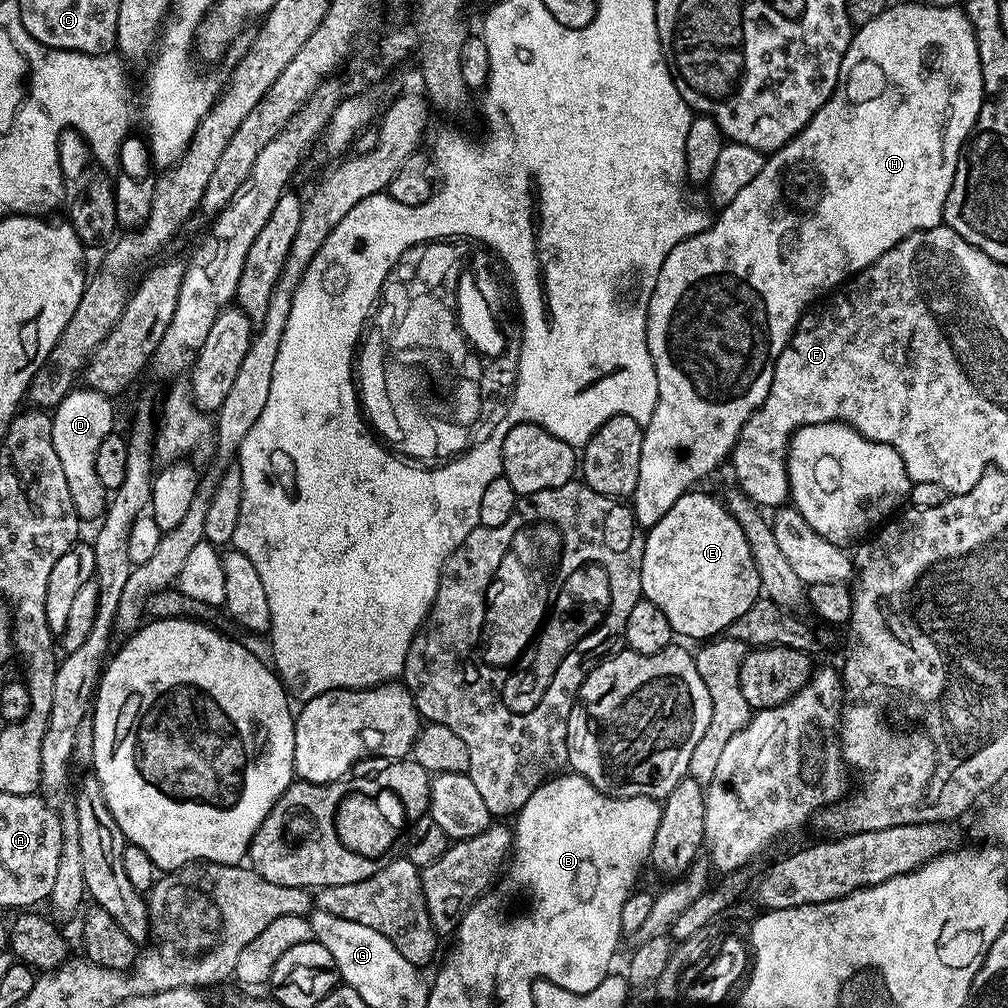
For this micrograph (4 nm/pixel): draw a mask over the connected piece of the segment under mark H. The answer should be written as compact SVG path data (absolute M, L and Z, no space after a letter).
M896 4L887 7L872 22L857 27L852 33L852 41L842 58L842 70L836 83L834 94L810 118L810 122L790 142L783 144L765 159L762 171L750 186L746 186L725 208L719 209L720 217L713 219L706 230L678 242L674 250L662 262L662 270L652 294L648 297L648 329L646 342L654 370L658 378L658 402L648 424L643 425L644 441L642 458L638 462L638 486L630 497L630 507L636 516L636 523L647 530L660 521L662 514L678 502L678 498L693 487L695 480L708 476L720 463L727 461L733 446L738 442L742 426L754 412L762 406L774 378L776 360L788 345L788 339L801 316L821 298L833 293L844 281L855 276L866 266L870 266L886 250L905 240L910 234L927 228L941 227L944 218L946 198L954 182L954 170L960 161L960 153L972 134L972 128L984 101L982 82L982 62L978 58L976 29L963 7L926 6L916 4Z

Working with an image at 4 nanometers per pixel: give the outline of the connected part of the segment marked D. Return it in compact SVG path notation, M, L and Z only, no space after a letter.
M76 386L51 413L54 450L58 450L62 470L66 473L66 486L70 486L70 498L84 522L103 517L106 507L106 489L102 482L98 482L98 469L94 462L98 459L102 438L114 431L112 404L113 401L100 392L87 386Z

